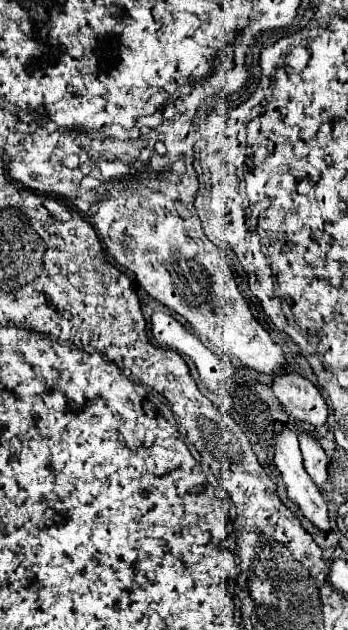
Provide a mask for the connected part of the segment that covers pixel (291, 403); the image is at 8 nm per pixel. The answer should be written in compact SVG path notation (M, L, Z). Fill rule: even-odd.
M281 374L273 382L273 392L293 420L321 428L327 422L329 408L313 382L299 374Z

